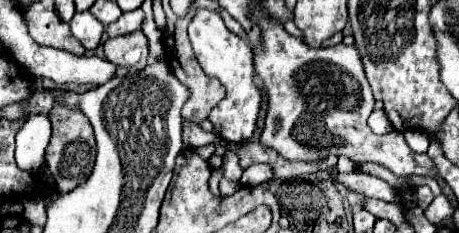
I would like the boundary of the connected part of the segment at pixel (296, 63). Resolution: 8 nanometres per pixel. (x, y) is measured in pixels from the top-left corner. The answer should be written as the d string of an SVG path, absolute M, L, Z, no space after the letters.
M253 16L263 28L263 44L255 50L255 74L265 84L269 110L261 144L275 148L287 160L321 160L329 154L347 156L355 164L375 162L397 176L421 174L437 178L427 154L413 152L403 134L377 136L367 126L369 108L375 98L365 78L361 54L355 46L337 44L333 48L311 48L287 34L287 30L267 16Z

